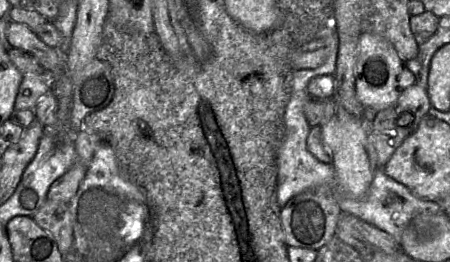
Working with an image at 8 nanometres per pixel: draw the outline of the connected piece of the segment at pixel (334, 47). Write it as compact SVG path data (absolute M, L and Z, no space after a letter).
M332 16L326 27L321 28L314 39L323 39L326 42L328 56L317 68L290 73L292 95L285 111L285 139L278 153L278 204L280 208L284 207L291 198L311 187L325 185L334 192L336 174L333 165L321 162L307 148L306 142L311 126L304 114L304 107L312 98L307 90L309 82L318 76L333 76L336 71L339 40L335 26L332 24Z

